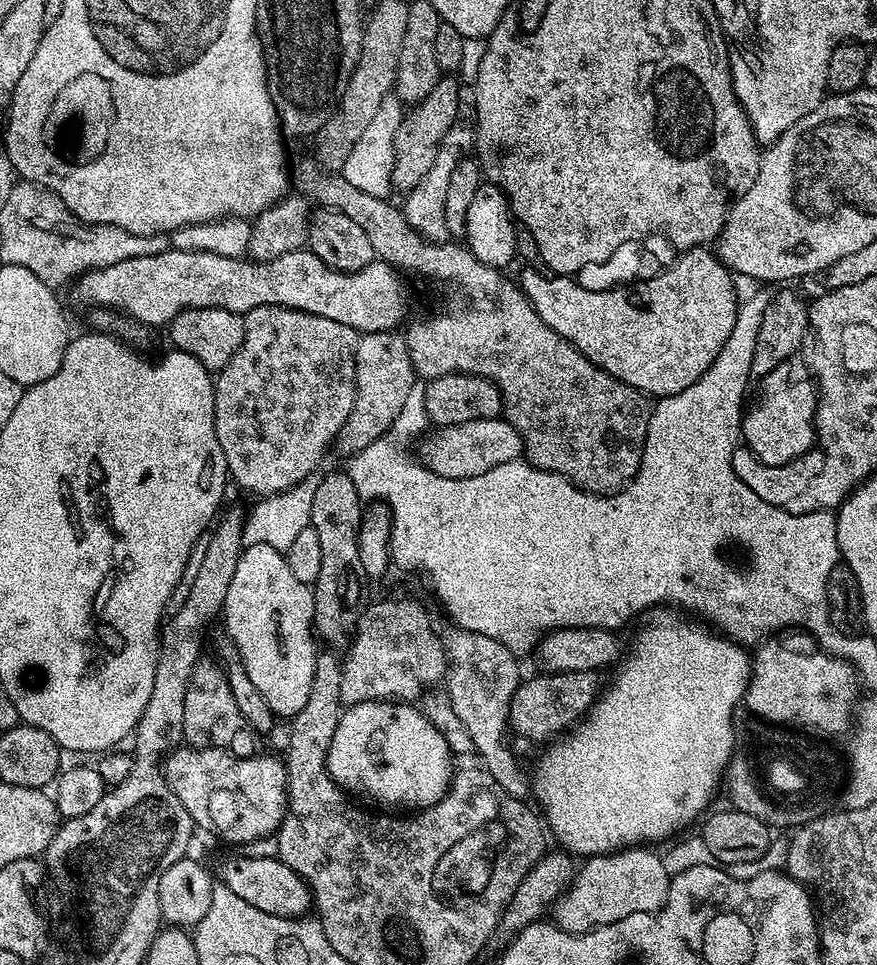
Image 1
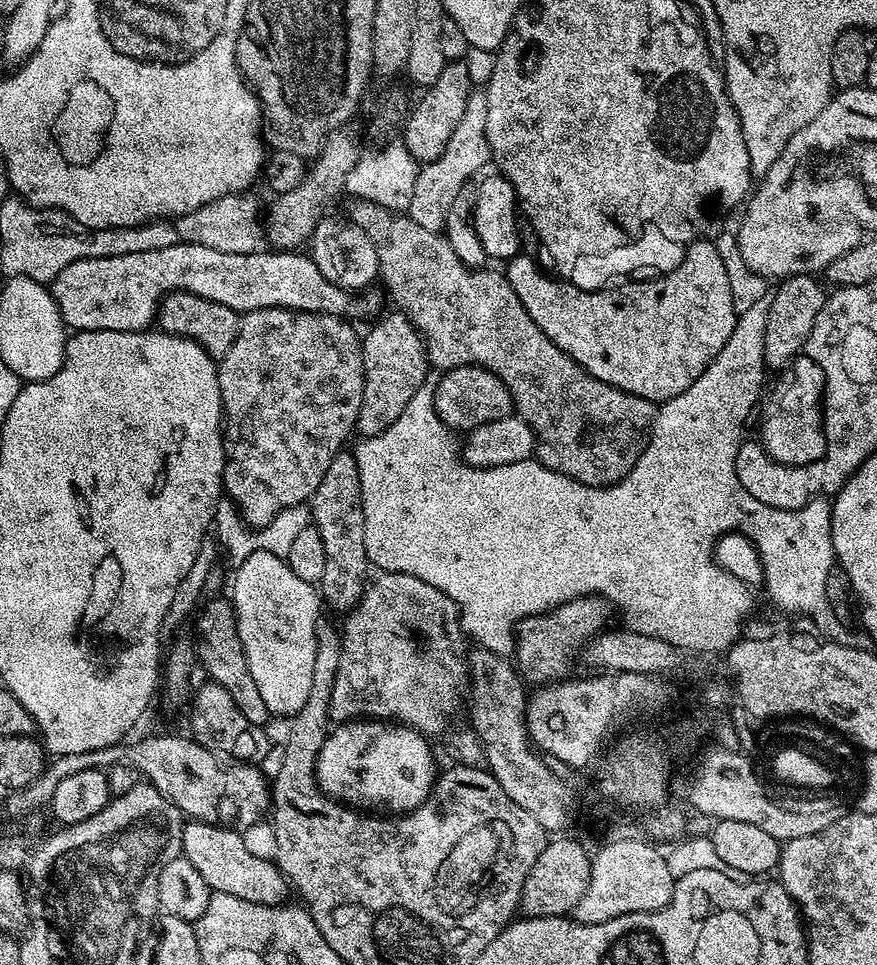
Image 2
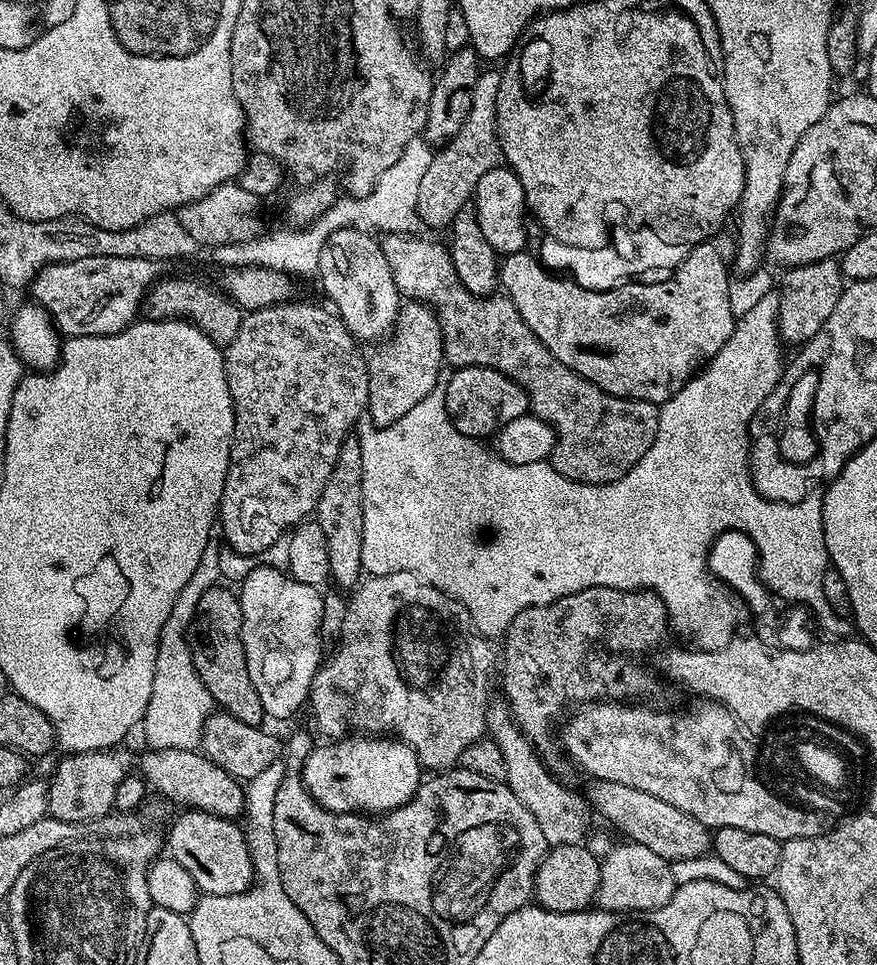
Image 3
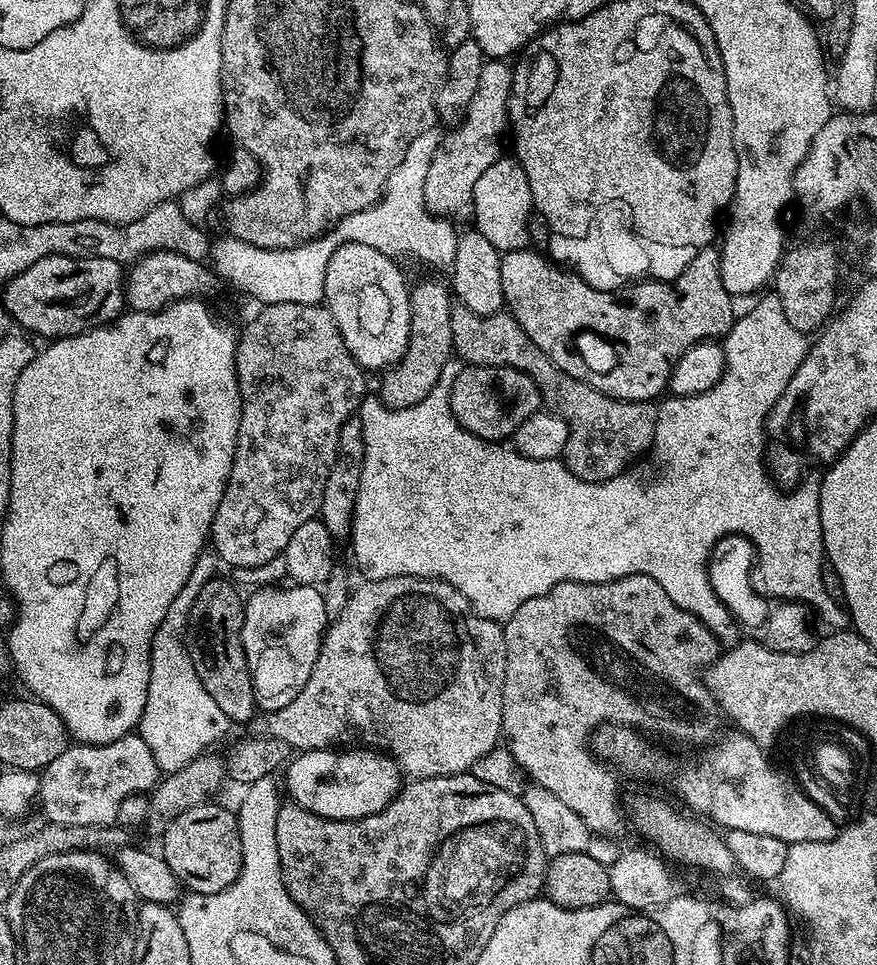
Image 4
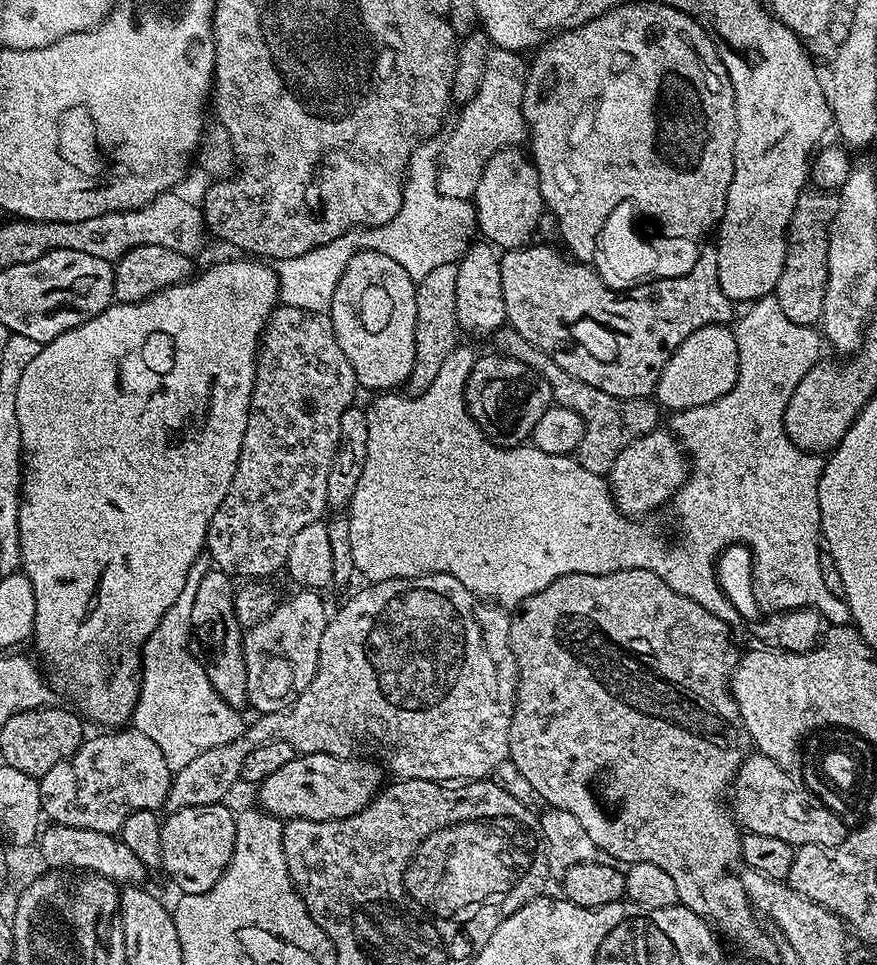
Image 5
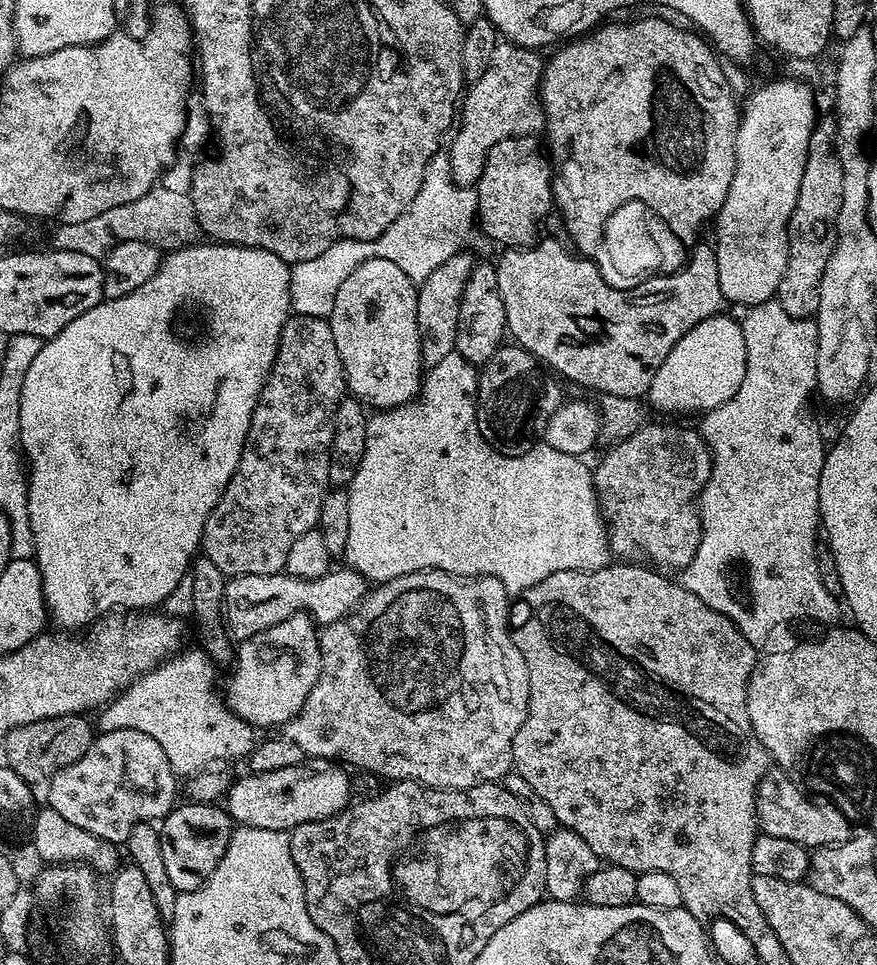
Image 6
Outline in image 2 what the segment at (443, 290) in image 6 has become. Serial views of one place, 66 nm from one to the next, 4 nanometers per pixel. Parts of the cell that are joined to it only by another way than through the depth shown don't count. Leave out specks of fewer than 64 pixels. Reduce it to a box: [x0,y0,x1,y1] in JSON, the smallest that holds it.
[358,310,430,437]

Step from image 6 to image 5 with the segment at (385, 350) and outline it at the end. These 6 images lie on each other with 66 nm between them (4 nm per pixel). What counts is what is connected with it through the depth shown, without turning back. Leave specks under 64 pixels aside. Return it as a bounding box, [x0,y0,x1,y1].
[330,251,417,394]

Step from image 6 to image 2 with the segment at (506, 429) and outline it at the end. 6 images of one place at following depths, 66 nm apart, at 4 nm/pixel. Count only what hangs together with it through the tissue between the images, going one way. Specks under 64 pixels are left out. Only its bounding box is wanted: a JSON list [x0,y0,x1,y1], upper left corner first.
[434,364,513,434]

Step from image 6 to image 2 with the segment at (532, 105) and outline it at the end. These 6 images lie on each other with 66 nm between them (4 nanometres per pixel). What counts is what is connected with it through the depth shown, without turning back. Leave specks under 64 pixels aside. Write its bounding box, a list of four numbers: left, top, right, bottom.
[406,90,492,233]

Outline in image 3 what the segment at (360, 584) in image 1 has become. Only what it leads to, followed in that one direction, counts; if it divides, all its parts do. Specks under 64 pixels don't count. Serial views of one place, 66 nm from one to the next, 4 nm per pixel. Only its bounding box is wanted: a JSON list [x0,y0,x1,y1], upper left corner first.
[314,434,362,590]

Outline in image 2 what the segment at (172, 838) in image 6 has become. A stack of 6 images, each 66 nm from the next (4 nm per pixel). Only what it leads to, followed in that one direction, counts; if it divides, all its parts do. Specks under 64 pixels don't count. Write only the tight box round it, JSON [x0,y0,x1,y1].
[182,822,290,906]

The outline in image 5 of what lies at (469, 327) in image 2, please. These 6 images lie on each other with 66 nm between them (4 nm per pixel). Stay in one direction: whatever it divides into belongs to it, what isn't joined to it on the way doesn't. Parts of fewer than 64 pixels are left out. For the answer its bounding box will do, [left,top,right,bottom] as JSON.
[494,326,662,476]

